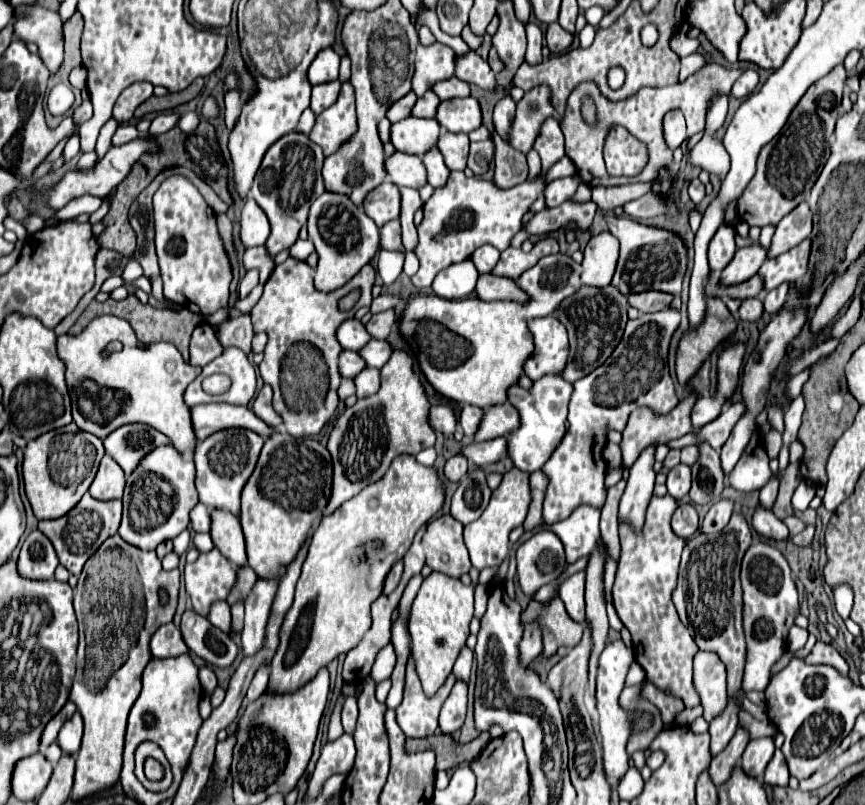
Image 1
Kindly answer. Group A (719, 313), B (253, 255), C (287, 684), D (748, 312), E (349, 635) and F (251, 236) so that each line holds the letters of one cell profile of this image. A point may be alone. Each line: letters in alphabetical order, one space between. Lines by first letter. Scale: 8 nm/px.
A
B
C E
D
F

